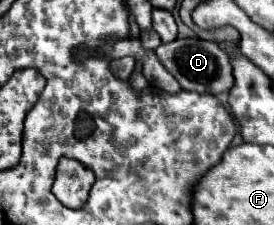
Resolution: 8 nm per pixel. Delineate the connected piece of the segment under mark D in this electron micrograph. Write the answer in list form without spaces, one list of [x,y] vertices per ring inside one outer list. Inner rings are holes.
[[[177,38],[175,42],[169,44],[161,44],[155,50],[159,62],[177,78],[177,82],[181,84],[183,90],[189,92],[211,92],[211,94],[221,94],[233,88],[233,70],[231,70],[231,62],[225,56],[225,52],[221,48],[217,48],[215,42],[207,42],[207,40],[197,40],[197,38]]]

